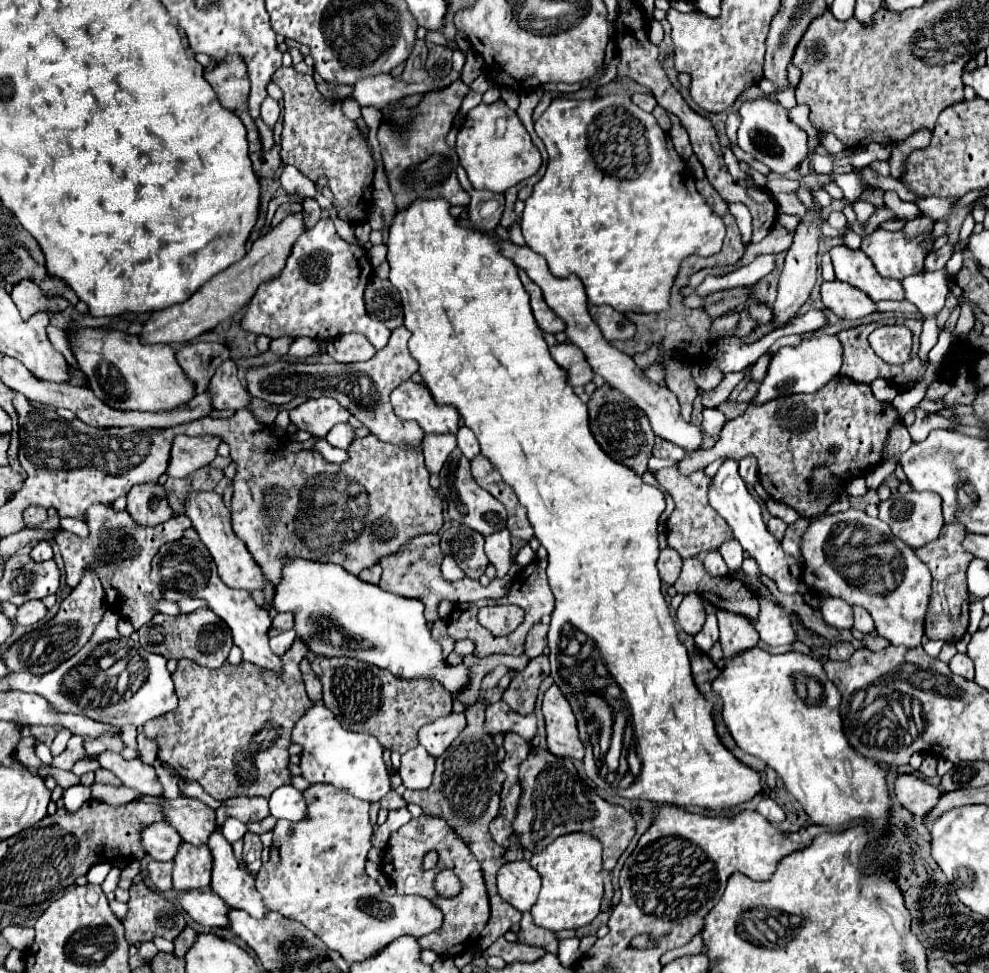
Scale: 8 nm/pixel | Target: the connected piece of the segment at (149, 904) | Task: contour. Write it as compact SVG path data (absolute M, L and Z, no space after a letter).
M137 882L129 888L131 892L131 898L129 898L129 910L127 910L127 916L123 920L123 926L125 926L125 936L127 936L127 942L131 946L135 944L141 944L141 942L147 942L147 940L153 940L155 936L161 936L165 940L175 940L187 926L187 920L185 920L185 910L177 904L177 900L169 900L161 894L157 894L155 890L151 890L149 886L145 886L143 882Z

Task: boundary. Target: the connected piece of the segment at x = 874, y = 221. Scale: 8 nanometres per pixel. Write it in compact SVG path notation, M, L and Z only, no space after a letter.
M881 206L881 208L875 208L875 214L863 224L865 226L865 232L867 234L871 234L881 222L885 222L885 220L891 220L891 218L897 218L897 214L893 212L893 210L889 210L887 206Z

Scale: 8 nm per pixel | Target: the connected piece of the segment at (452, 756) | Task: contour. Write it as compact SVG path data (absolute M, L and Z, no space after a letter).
M471 706L467 712L467 728L457 736L457 740L437 758L437 768L435 768L435 778L433 784L427 790L405 790L403 798L405 802L419 804L425 814L439 816L443 818L455 832L457 836L469 846L473 856L479 860L483 874L485 874L485 884L491 900L491 916L481 932L481 948L487 948L493 944L497 938L501 938L505 932L511 930L511 926L519 924L521 912L517 912L513 906L509 906L497 892L497 872L501 864L507 864L503 860L505 848L493 842L489 824L491 820L499 814L499 794L501 786L505 782L505 774L499 768L499 762L495 758L497 746L493 744L493 736L485 730L485 706Z

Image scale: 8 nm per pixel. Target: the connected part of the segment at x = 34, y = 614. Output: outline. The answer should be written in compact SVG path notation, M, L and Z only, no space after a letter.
M29 600L23 606L19 606L15 622L21 626L31 626L31 624L37 624L45 616L45 612L47 612L47 608L41 600Z

